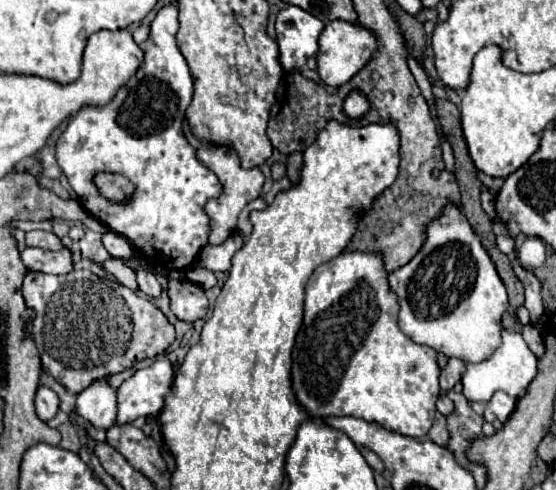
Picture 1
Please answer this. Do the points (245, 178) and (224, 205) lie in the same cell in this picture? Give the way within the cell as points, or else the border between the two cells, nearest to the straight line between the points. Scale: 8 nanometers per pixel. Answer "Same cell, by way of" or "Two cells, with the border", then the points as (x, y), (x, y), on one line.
Same cell, by way of (234, 193)

